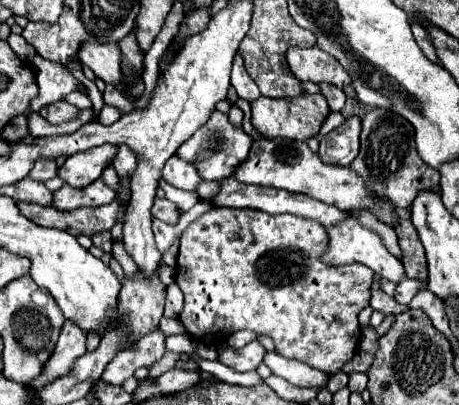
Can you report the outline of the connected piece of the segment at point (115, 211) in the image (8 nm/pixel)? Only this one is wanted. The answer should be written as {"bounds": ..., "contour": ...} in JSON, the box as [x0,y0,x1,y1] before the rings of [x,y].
{"bounds":[19,199,129,249],"contour":[[[119,199],[101,205],[101,207],[83,207],[75,211],[59,211],[55,207],[41,207],[41,205],[31,205],[31,203],[19,203],[19,209],[27,219],[33,223],[39,223],[41,227],[55,227],[63,229],[71,235],[81,235],[77,241],[89,249],[91,247],[91,235],[95,233],[105,233],[109,231],[115,223],[123,223],[127,215],[129,203],[123,203]]]}

